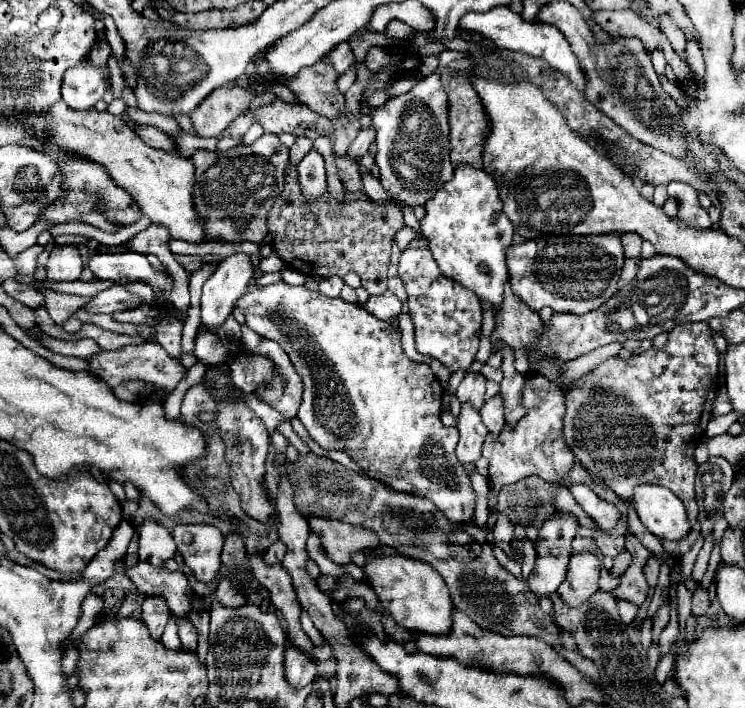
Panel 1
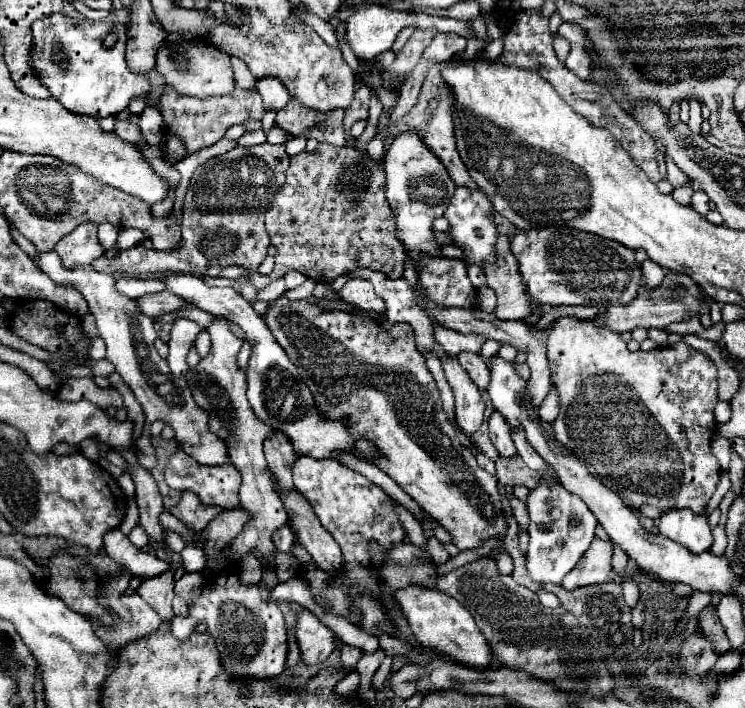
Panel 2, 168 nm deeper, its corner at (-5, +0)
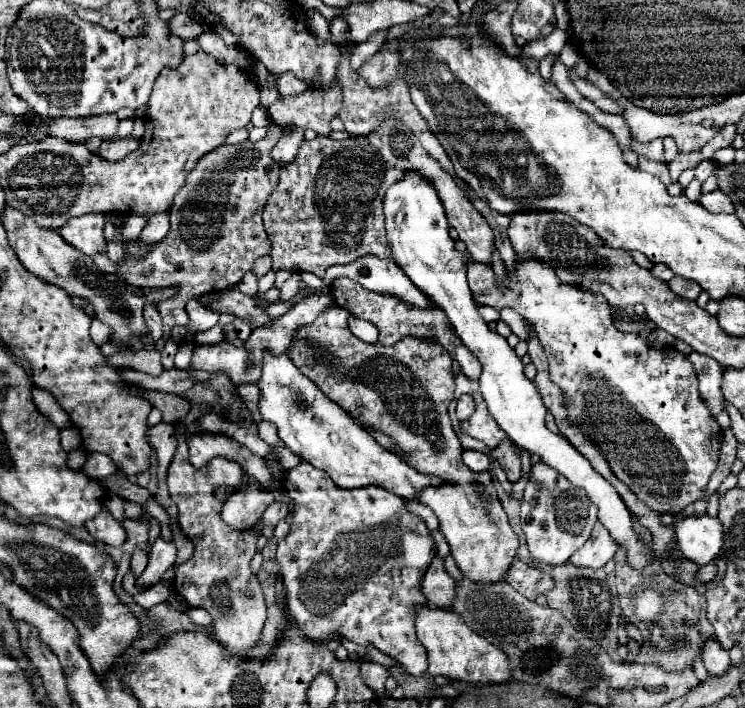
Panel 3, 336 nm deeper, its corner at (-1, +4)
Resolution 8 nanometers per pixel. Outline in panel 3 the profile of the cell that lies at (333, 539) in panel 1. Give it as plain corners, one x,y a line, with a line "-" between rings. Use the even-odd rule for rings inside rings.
440,556
434,558
432,566
422,578
422,592
428,598
430,606
436,608
452,608
452,602
456,598
456,582
446,572
444,560

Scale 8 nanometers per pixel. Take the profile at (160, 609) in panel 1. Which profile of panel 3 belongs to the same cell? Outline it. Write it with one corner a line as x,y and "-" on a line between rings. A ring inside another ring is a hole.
156,538
152,544
152,550
148,554
148,568
138,578
138,584
152,586
160,580
160,576
176,562
176,546
172,542
166,542
162,538

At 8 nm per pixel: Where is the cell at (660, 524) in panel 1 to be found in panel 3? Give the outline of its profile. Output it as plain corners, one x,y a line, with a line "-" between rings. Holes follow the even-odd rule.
708,514
688,516
674,526
674,532
682,554
700,566
710,564
722,552
724,530
718,518
710,518

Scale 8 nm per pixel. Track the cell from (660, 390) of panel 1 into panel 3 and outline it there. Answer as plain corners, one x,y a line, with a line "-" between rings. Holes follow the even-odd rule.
516,256
516,270
508,272
502,282
496,282
492,266
478,266
470,258
468,284
478,304
496,310
512,308
532,324
550,362
550,380
564,390
570,420
582,434
594,436
614,474
640,500
658,514
678,514
688,504
706,498
708,480
720,460
720,426
700,398
698,378
684,354
672,346
664,350
652,348
640,334
618,332
612,324
606,298
562,282
554,276
554,270
550,270
546,262
538,262
538,258

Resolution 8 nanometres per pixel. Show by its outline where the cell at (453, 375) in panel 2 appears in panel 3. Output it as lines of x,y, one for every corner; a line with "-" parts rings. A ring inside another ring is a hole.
464,394
458,398
458,406
456,406
456,414
460,420
466,420
470,418
470,414
474,412
474,400
470,394

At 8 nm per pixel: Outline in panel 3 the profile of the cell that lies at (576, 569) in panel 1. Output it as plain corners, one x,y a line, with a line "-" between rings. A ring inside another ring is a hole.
596,522
592,536
586,540
586,546
582,546
582,550
576,550
574,556
570,558
570,562
576,566
582,566
582,568
598,570
610,558
614,558
616,550
618,550
618,544
610,536
610,532
600,522

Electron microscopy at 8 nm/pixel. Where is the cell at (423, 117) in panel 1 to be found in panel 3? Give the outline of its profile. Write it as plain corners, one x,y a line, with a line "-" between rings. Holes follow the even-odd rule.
408,172
404,176
404,180
392,184
388,190
386,190
386,196
384,196
384,218
386,218
386,238
388,238
388,246
390,246
390,252
392,252
392,258
394,262
404,270
404,274
414,282
414,286
418,286
438,308
442,308
450,320
450,324
454,326
458,338
464,342
466,348
472,350
472,354
480,360
482,364
482,374
480,374
480,392
488,404
488,410
490,414
494,416
494,420
498,422
498,426
506,432
506,436
516,444
516,446
522,446
524,450
528,450
530,454
538,454
542,456
544,464
548,464
550,468
554,468
556,472
560,472
562,476
566,476
574,486
580,486
586,490
588,498
598,506
598,520
606,526
606,530
612,534
612,538
626,548
628,552
628,564
636,570
642,570
650,564
650,552
646,550
646,546
642,544
642,540
636,536
634,528
632,528
632,514
628,512
628,508
624,506
622,498
618,496
618,492
614,490
614,486
604,480
592,466
590,462
562,436
562,434
554,434
546,428
544,424
544,416
546,416
546,406
542,404
542,398
536,390
536,386
524,376
522,372
522,362
520,358
516,356
516,352
508,346
506,338
502,338
500,334
496,332
490,332
488,324
482,320
482,316
478,314
478,304
474,302
474,296
468,288
468,282
466,282
466,268
468,268
468,256
458,252
454,248
454,240
450,238
448,234
448,220
446,220
446,212
444,212
444,206
442,202
438,200
438,194
436,190
426,182
422,180
418,174
414,172

